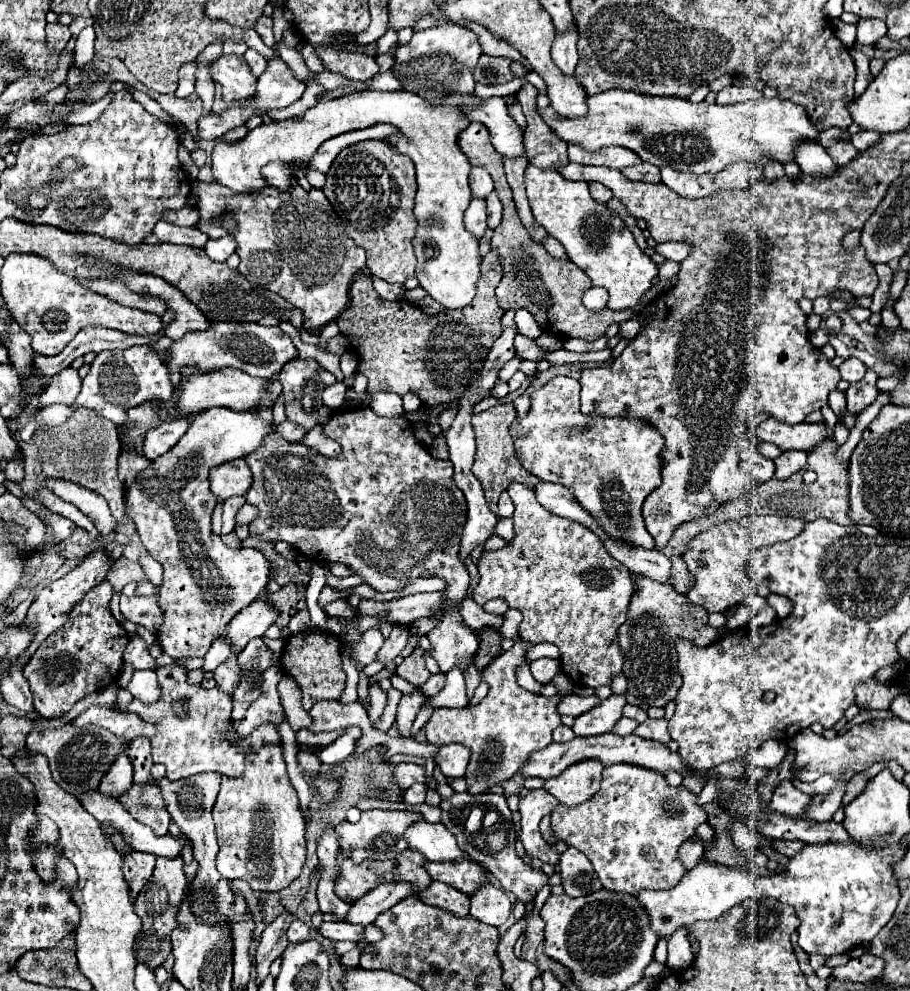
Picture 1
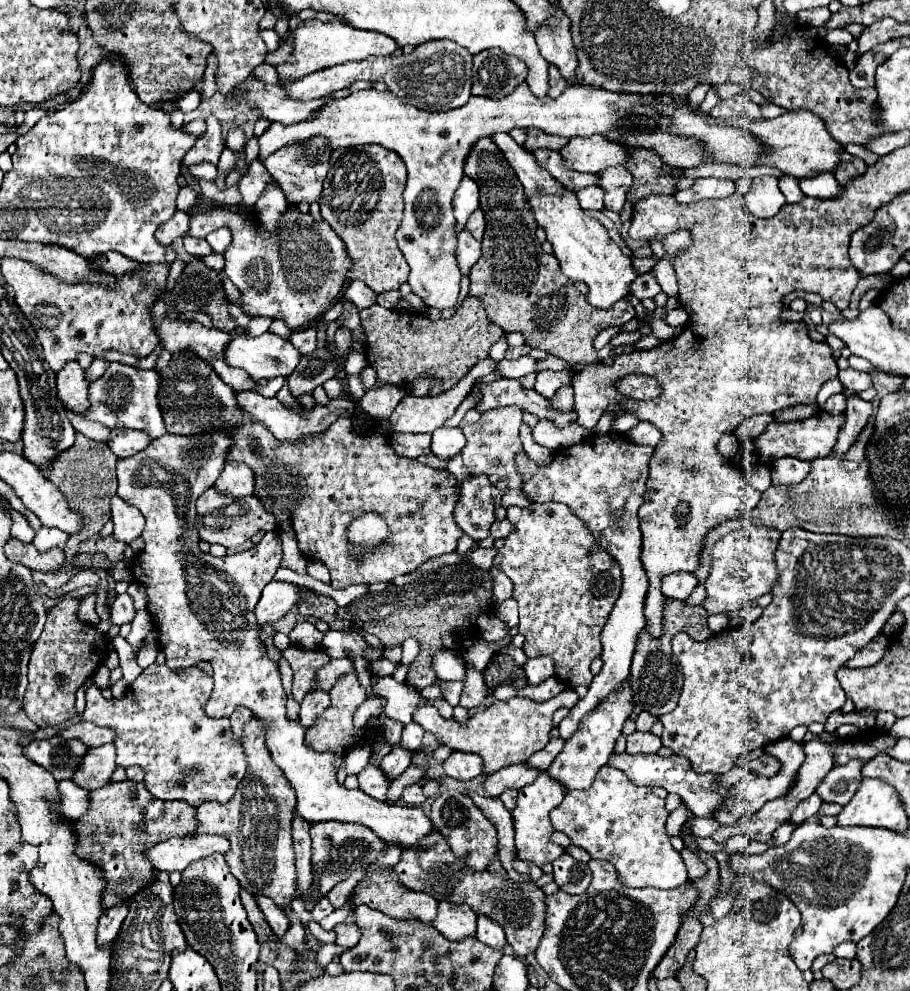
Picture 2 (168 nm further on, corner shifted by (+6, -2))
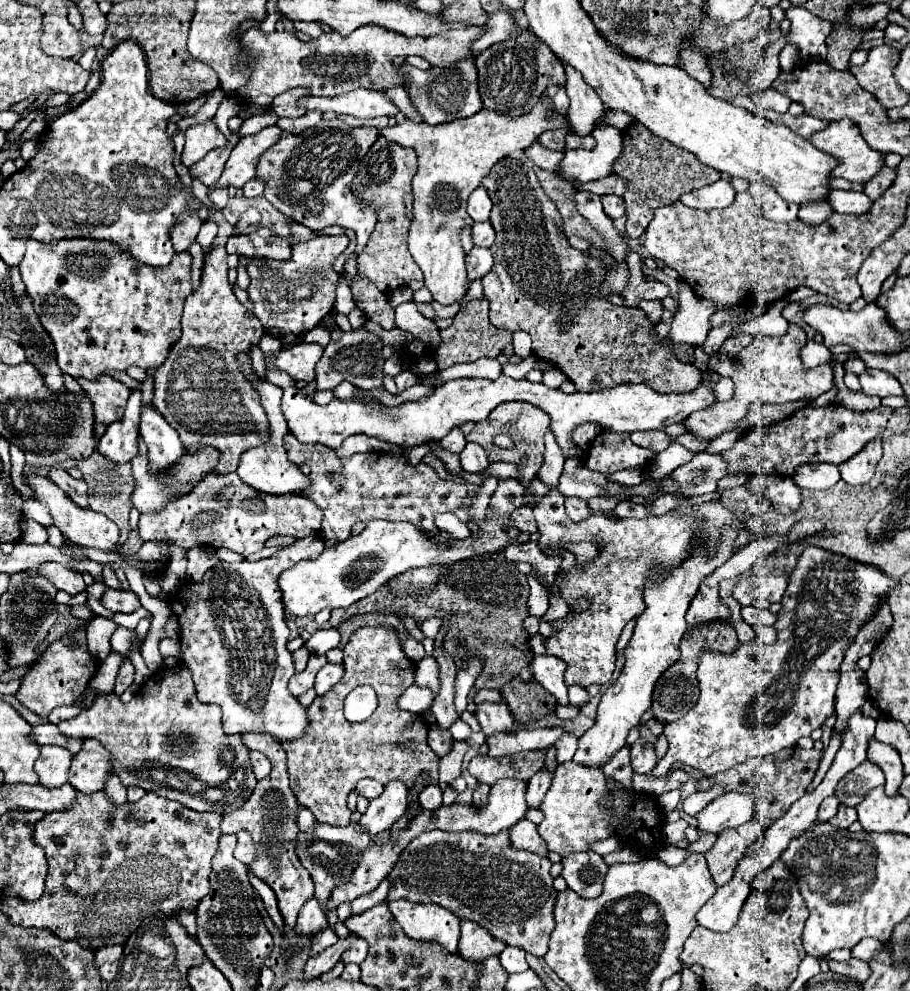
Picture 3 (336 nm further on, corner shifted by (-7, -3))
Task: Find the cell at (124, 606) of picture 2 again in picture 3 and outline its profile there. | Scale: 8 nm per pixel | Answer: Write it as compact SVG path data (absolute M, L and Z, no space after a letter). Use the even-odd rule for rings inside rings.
M109 589L103 595L103 605L111 611L119 611L119 613L133 613L141 607L139 597L133 591L117 591L117 589Z

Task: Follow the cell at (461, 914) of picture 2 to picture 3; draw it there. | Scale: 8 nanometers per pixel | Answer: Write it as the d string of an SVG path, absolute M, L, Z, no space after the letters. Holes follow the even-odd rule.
M461 919L461 937L459 937L459 953L469 961L481 961L489 955L499 955L505 949L501 939L495 939L481 925L471 919Z

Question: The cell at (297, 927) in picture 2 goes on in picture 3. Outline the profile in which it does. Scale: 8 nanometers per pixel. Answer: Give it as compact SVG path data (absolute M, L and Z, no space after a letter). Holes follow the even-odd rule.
M311 899L309 903L305 903L305 905L301 907L299 919L297 919L293 931L295 931L297 935L313 935L313 933L321 931L321 929L327 927L327 925L329 925L329 921L327 921L323 909L319 907L319 903L317 903L315 899Z

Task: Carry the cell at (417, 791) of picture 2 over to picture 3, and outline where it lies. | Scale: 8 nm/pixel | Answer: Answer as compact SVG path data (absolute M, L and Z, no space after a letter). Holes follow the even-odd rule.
M427 785L423 793L419 795L419 803L423 809L439 809L441 807L441 787L439 785Z

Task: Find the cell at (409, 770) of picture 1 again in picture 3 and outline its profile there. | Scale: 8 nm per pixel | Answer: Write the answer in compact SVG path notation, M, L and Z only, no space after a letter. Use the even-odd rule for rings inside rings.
M361 779L361 781L355 785L355 789L359 791L359 795L367 797L369 801L375 799L375 797L379 797L379 795L383 793L383 785L381 785L379 781L375 781L375 779Z

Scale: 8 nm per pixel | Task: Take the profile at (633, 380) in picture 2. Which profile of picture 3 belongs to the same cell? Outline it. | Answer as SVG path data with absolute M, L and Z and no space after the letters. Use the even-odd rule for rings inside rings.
M505 157L505 159L499 159L493 169L489 171L487 177L483 177L483 183L481 183L487 191L489 191L489 197L493 201L493 211L491 211L491 225L497 233L495 237L495 243L491 247L491 253L495 257L495 265L493 269L483 277L483 289L485 289L485 299L489 301L489 319L495 327L499 329L507 329L507 331L527 331L533 339L533 353L541 359L547 359L551 363L555 363L557 369L561 369L577 387L577 391L599 391L599 389L611 389L611 387L617 387L617 385L623 385L623 383L643 383L643 385L649 385L653 391L657 393L687 393L687 391L693 391L697 387L697 383L701 383L701 371L695 367L695 365L685 365L681 363L673 353L671 353L671 343L667 343L665 339L657 339L655 337L655 327L651 325L651 321L645 317L645 313L639 309L639 307L619 307L619 305L613 305L613 303L601 303L601 299L597 299L597 289L601 285L601 271L603 267L599 263L595 263L593 259L585 257L581 251L569 247L569 243L565 241L565 235L563 235L563 227L561 227L561 215L555 207L555 203L543 193L539 181L537 181L537 175L535 171L521 163L519 159L511 159L511 157Z

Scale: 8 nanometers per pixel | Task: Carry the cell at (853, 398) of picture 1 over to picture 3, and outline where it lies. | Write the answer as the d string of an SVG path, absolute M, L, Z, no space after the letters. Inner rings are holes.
M875 439L873 443L867 443L863 451L859 451L853 459L847 459L839 465L841 479L849 485L865 485L875 471L875 465L881 459L881 439Z

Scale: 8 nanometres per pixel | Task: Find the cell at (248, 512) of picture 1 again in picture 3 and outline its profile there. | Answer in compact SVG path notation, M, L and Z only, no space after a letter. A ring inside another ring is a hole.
M235 473L207 475L207 479L203 483L199 483L199 487L195 487L189 495L169 503L169 507L165 507L165 511L147 513L147 515L141 515L141 519L139 519L139 537L143 541L169 539L183 549L193 549L197 545L213 545L213 547L231 549L245 557L261 551L265 541L273 535L291 535L295 539L301 539L301 537L319 533L319 529L321 529L321 509L307 497L293 495L293 493L265 495L261 491L253 491L251 487L245 487L245 483L241 483L241 479Z

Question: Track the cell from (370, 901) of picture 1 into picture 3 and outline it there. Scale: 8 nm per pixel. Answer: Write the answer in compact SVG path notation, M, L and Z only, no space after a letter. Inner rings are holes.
M355 939L351 943L351 947L341 955L341 961L343 963L361 963L365 957L367 957L367 951L369 951L369 943L365 943L365 939Z

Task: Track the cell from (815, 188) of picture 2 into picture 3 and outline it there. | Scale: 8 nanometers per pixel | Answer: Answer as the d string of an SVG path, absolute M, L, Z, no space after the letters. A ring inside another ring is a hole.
M829 191L827 203L837 213L853 213L853 215L861 215L871 207L871 199L859 191Z

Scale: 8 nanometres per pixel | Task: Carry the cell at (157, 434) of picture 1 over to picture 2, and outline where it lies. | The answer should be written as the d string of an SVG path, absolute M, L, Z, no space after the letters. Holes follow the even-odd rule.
M112 428L110 438L106 440L106 446L116 454L116 458L130 458L144 450L150 444L148 434L139 430L128 428Z

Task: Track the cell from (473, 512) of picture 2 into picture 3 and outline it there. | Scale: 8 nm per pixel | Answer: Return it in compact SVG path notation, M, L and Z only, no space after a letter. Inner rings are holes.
M499 479L497 491L491 497L491 515L511 515L513 509L523 505L525 487L517 479Z

